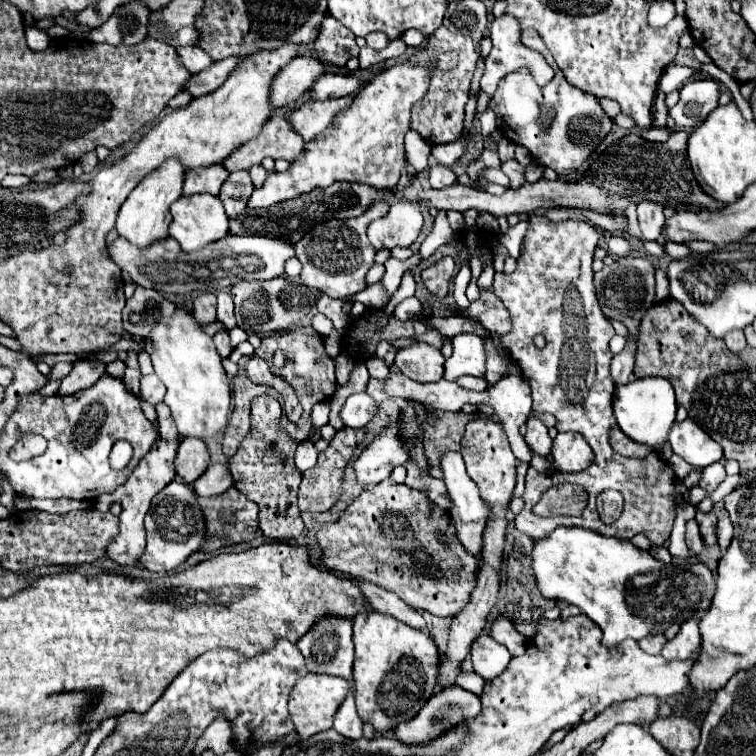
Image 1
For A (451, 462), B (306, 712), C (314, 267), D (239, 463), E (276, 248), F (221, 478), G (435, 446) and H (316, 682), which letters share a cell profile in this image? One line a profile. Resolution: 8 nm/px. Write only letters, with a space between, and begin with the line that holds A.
A
B H
C
D
E
F
G

